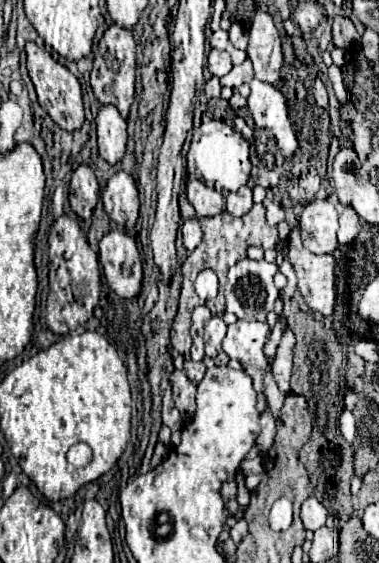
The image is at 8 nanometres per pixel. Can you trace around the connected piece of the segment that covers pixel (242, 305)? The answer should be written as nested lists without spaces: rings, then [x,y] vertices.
[[[242,259],[236,265],[232,265],[228,271],[228,281],[224,285],[226,311],[234,313],[238,319],[244,319],[244,321],[266,321],[266,315],[274,309],[274,303],[280,293],[274,285],[276,273],[278,273],[278,265],[268,263],[264,259],[262,261]]]

